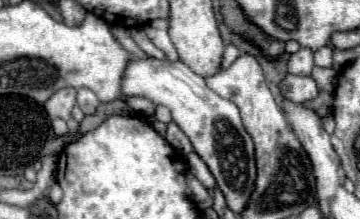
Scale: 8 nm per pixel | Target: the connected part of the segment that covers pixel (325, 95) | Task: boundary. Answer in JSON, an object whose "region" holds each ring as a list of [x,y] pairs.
{"region":[[[322,92],[318,98],[310,100],[310,102],[304,104],[304,106],[316,110],[320,116],[328,116],[328,114],[332,112],[332,102],[334,102],[334,96],[332,96],[330,92]]]}

